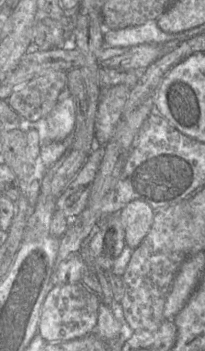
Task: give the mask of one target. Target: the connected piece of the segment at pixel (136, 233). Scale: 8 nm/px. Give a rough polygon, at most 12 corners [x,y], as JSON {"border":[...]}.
{"border":[[144,201],[129,202],[118,213],[131,249],[140,245],[155,210]]}

